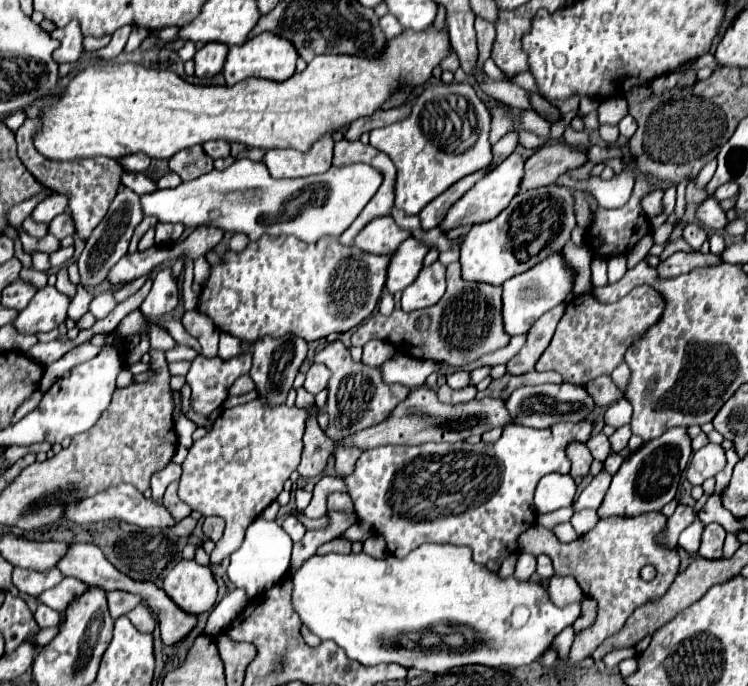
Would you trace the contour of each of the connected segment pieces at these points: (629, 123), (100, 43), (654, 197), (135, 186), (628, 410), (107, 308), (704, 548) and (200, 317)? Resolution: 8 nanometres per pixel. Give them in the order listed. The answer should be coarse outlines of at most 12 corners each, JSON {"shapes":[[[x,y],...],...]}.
{"shapes":[[[630,114],[620,120],[618,130],[622,136],[632,138],[636,120]],[[110,34],[94,38],[88,36],[84,40],[84,48],[100,50],[110,42]],[[656,189],[642,199],[649,218],[662,213],[663,191]],[[126,172],[124,186],[136,194],[152,192],[156,182],[146,174]],[[626,398],[608,406],[606,424],[614,428],[630,422],[632,406]],[[111,292],[100,294],[90,303],[97,320],[116,306]],[[712,522],[704,526],[700,556],[722,558],[726,530]],[[188,310],[182,324],[202,356],[218,352],[218,330],[204,312]]]}

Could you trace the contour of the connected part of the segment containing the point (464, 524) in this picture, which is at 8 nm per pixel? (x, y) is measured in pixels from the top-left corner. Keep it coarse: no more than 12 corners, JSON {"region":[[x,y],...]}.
{"region":[[592,422],[494,444],[382,446],[344,476],[404,558],[424,542],[498,566]]}

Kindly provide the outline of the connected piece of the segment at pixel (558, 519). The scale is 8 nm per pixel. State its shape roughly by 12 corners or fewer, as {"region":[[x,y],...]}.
{"region":[[572,508],[540,514],[538,524],[552,530],[568,522],[574,514]]}

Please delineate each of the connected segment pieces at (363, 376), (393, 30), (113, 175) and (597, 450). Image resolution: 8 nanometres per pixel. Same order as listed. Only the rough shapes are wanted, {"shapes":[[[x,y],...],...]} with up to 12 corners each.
{"shapes":[[[340,340],[314,362],[332,372],[330,438],[380,422],[410,390],[352,362]],[[392,14],[380,18],[380,28],[388,38],[404,32]],[[40,120],[16,130],[18,156],[40,184],[68,196],[86,240],[116,196],[112,158],[48,160],[34,148]],[[594,436],[586,442],[594,460],[604,460],[612,452],[608,436]]]}

